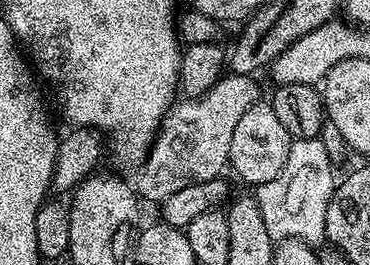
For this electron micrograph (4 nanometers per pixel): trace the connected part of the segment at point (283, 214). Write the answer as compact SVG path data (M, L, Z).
M321 138L296 139L288 149L288 161L284 169L272 177L272 181L257 184L256 198L260 213L264 216L264 225L271 239L298 239L302 243L322 245L327 242L326 218L328 205L334 196L335 160L328 157Z

